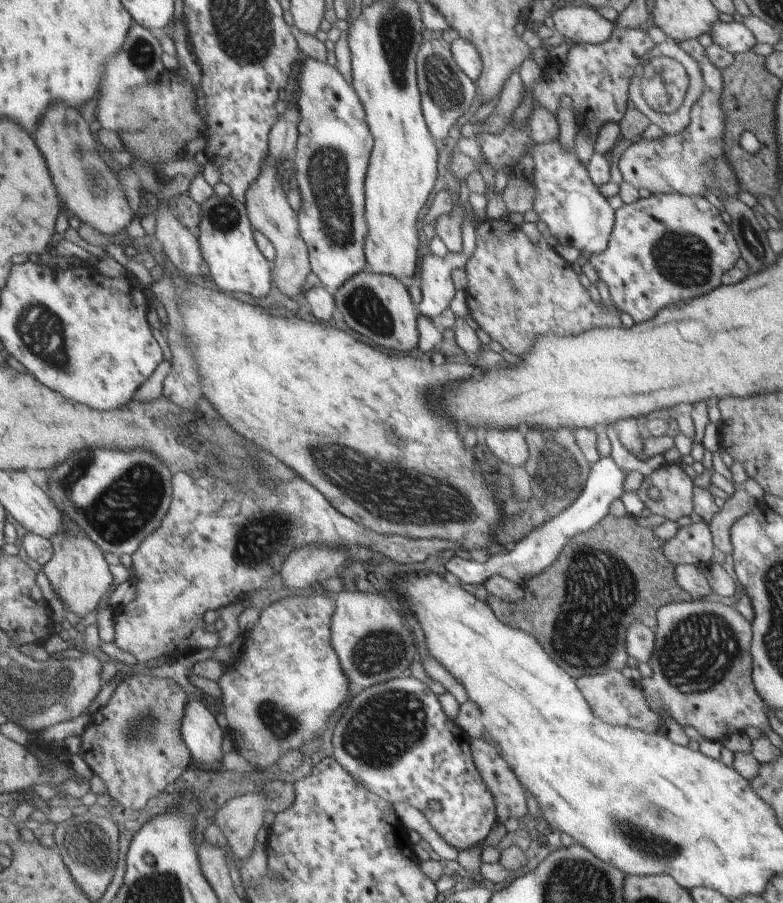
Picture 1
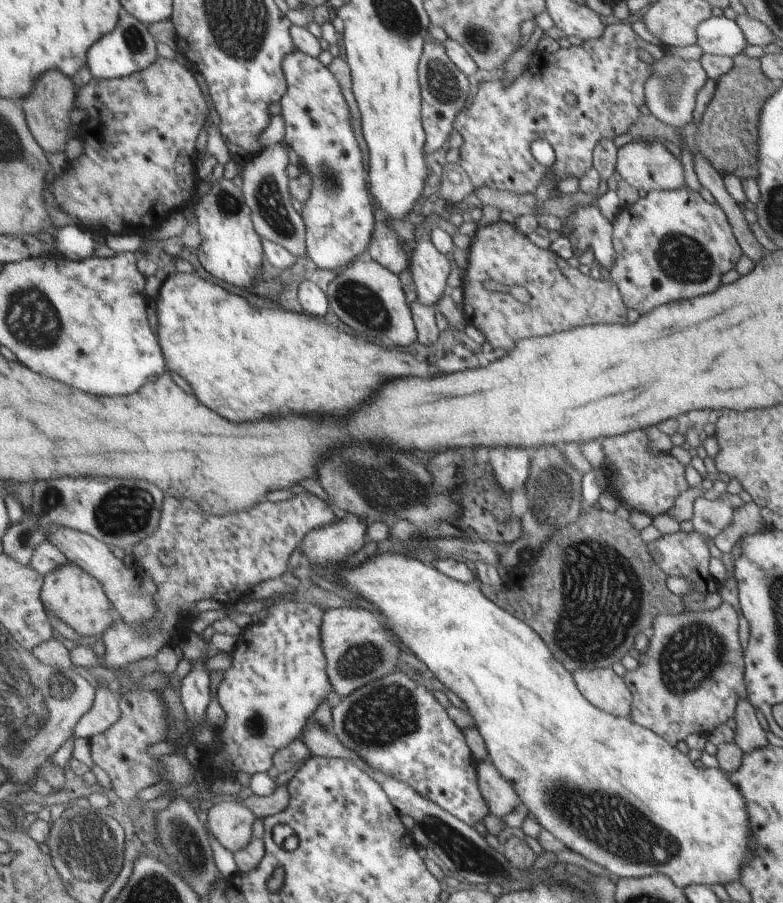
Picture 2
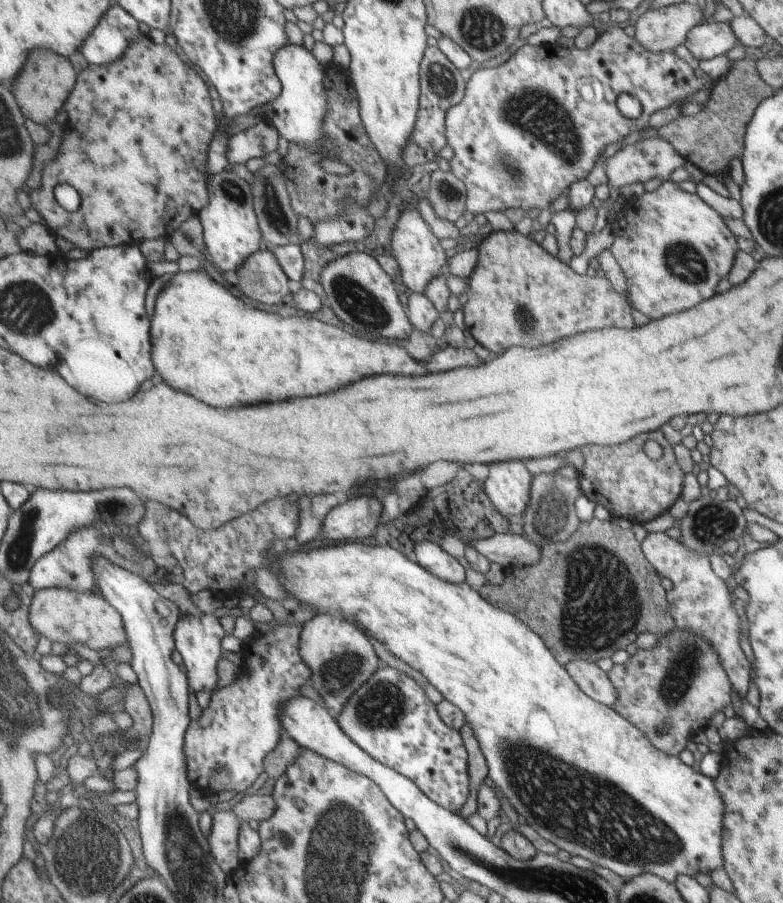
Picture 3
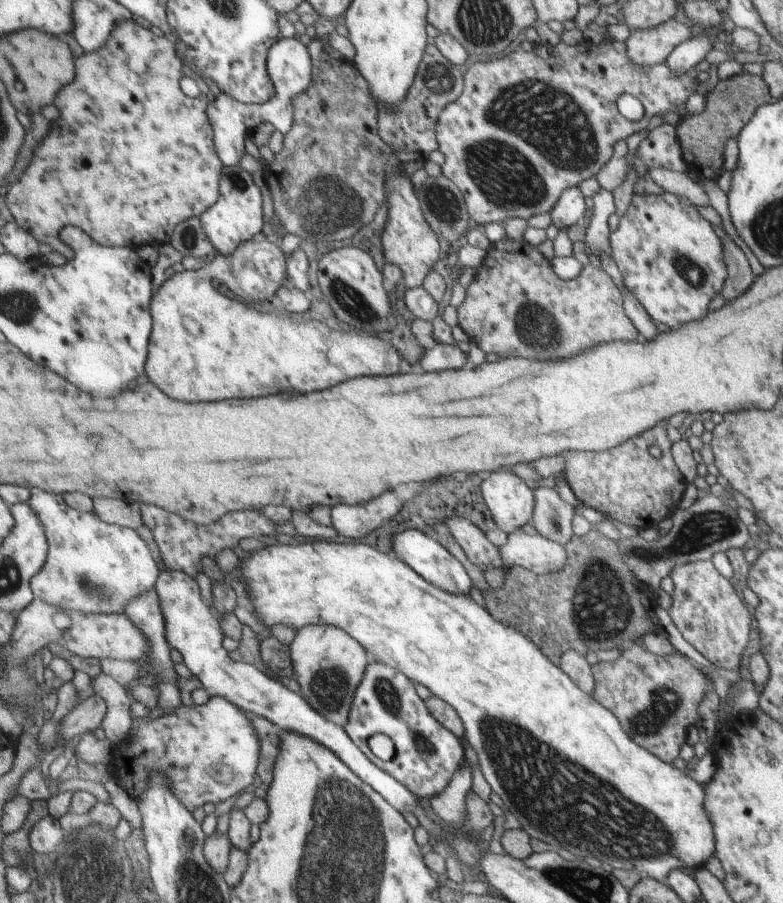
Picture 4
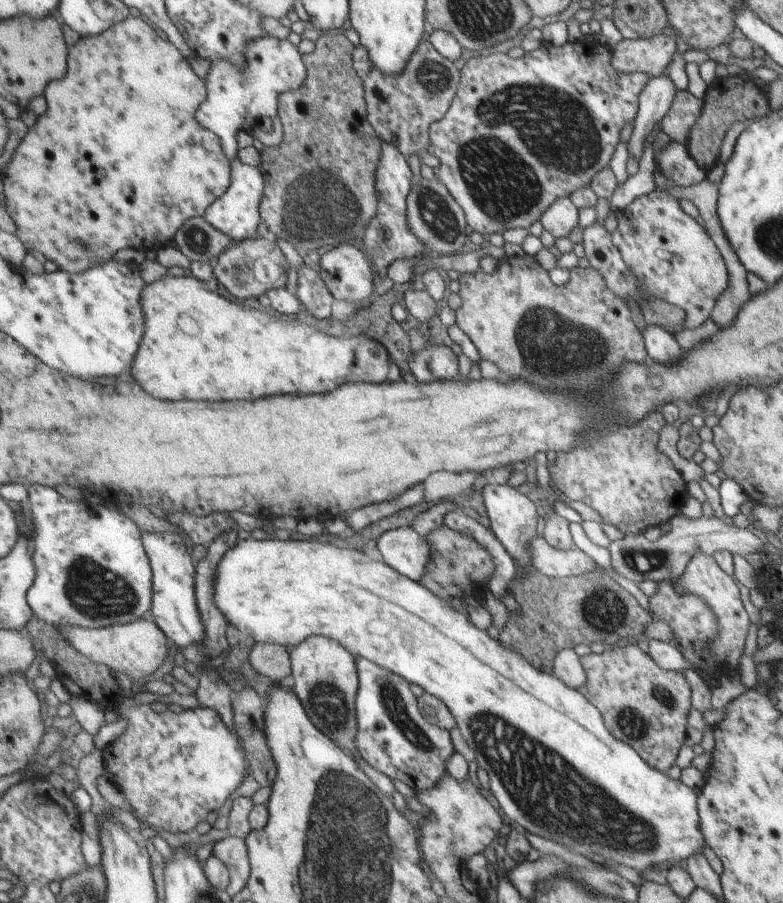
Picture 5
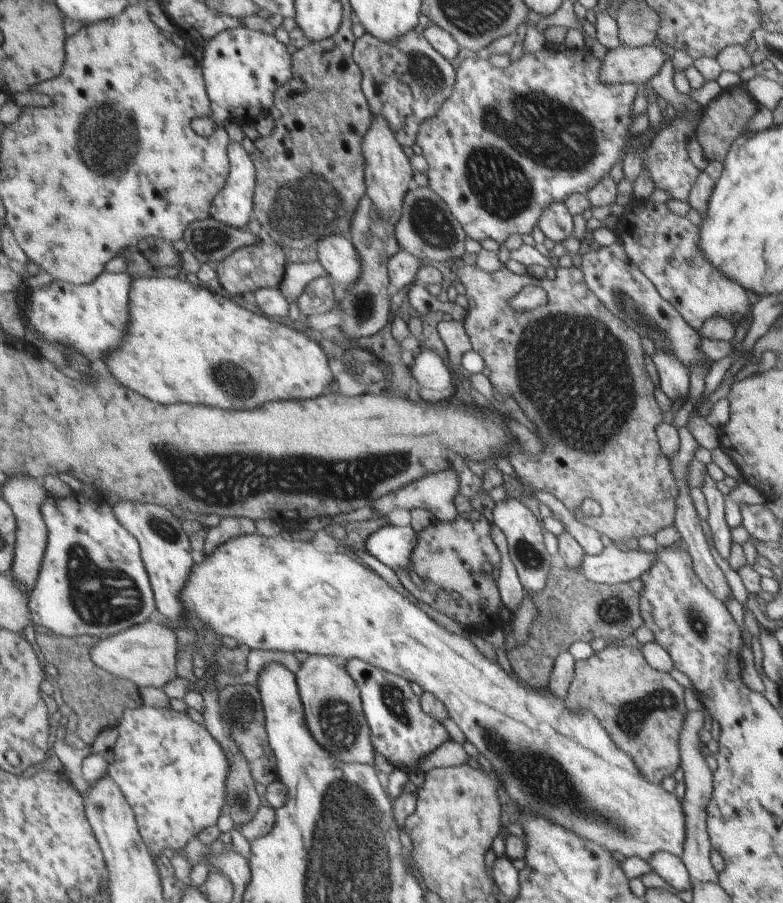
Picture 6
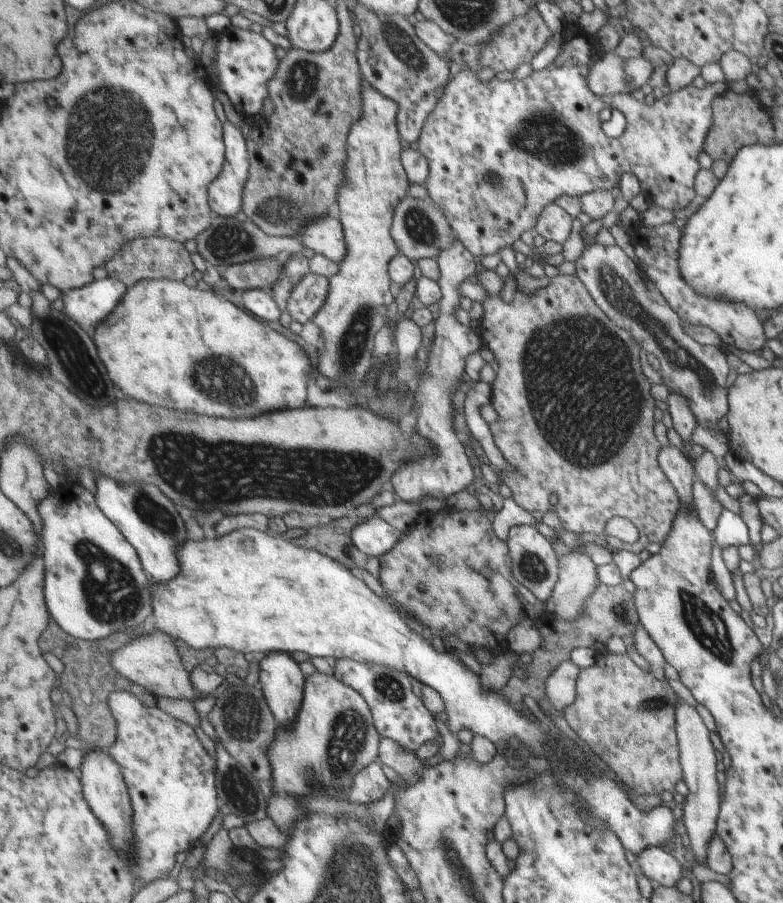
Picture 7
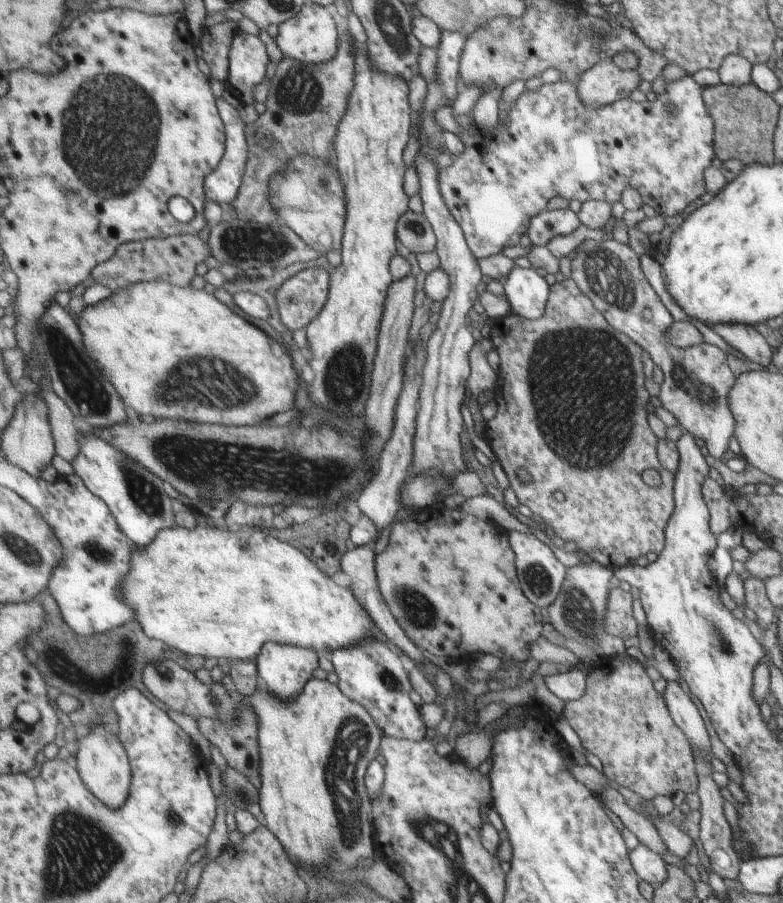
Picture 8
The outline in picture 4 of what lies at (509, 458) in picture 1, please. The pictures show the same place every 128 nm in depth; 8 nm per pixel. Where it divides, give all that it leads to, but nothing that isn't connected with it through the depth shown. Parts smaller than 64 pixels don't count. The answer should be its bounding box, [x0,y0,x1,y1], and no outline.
[480,470,533,535]

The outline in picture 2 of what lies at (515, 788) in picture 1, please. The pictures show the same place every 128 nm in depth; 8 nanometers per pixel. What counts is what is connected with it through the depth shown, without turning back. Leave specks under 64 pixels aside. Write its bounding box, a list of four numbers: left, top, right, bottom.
[478,762,520,817]

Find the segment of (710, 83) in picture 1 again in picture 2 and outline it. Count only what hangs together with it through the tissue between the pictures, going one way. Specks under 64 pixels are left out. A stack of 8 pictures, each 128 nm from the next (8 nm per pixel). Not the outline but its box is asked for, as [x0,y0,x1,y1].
[614,141,685,190]

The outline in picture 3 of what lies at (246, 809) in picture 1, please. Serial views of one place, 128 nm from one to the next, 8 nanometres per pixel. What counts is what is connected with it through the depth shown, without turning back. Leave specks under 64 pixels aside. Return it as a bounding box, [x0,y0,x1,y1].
[208,809,242,876]

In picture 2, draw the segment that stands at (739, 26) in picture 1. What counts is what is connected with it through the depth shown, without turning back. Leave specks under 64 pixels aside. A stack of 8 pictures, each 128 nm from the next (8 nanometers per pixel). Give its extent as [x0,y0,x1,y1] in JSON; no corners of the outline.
[696,16,746,58]

